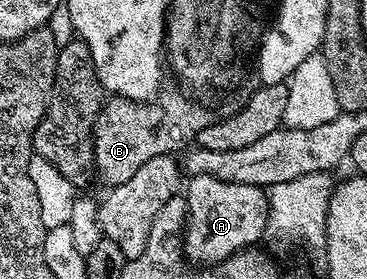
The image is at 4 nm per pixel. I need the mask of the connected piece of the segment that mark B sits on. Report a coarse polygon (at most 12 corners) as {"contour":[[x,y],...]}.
{"contour":[[111,98],[91,128],[93,172],[129,182],[194,145],[206,103]]}

